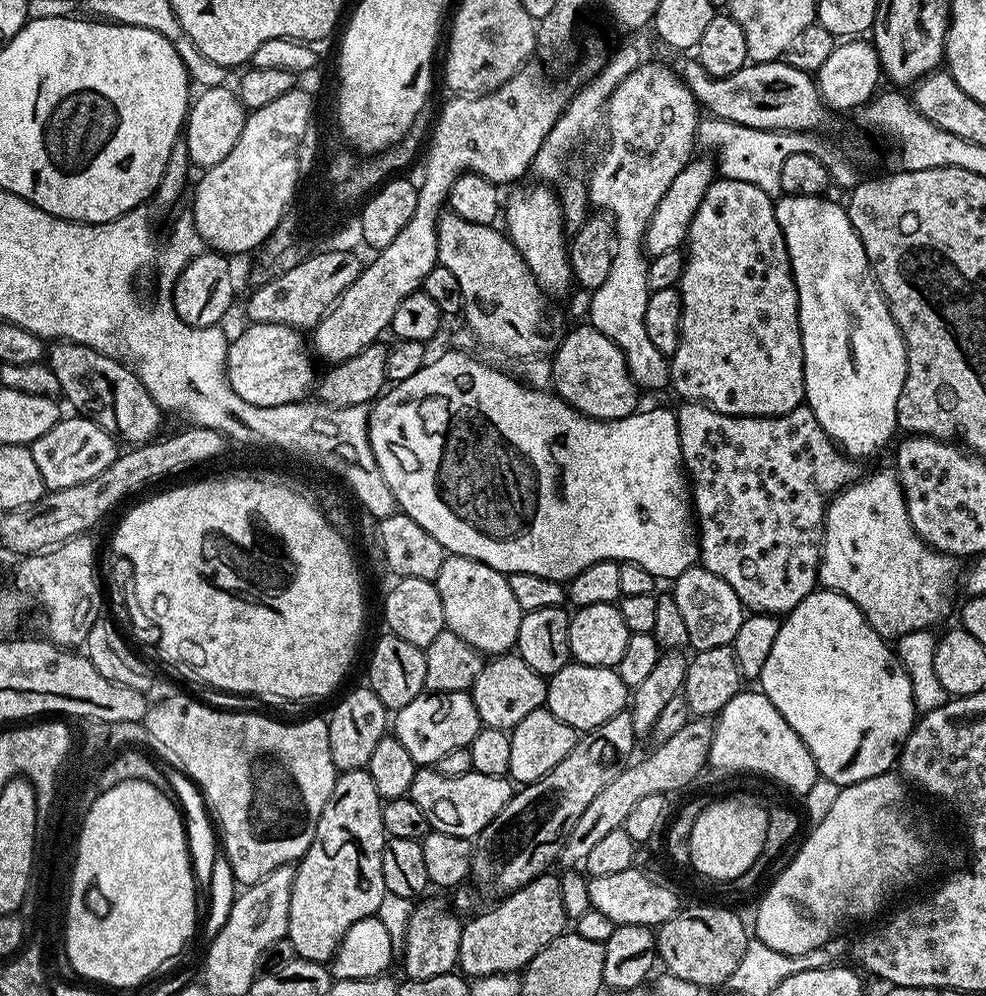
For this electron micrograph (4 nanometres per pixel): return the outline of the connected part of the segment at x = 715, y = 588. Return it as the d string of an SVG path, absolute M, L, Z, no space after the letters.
M693 566L677 576L671 585L670 594L678 602L678 611L686 621L688 643L696 652L710 650L712 647L726 647L736 639L742 626L746 609L740 603L738 594L718 574L710 574L702 566Z

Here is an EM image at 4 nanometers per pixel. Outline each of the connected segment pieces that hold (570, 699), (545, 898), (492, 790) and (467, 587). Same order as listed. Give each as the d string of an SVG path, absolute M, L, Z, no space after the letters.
M569 662L548 680L548 711L554 714L554 718L566 722L566 726L575 728L580 734L591 732L592 729L602 726L602 722L610 722L614 714L625 711L629 704L630 690L615 668Z
M545 874L526 882L499 901L497 908L476 916L460 930L458 968L465 977L479 978L494 974L519 973L554 938L563 936L570 921L562 906L560 878Z
M417 767L414 782L410 786L408 796L426 814L429 829L442 834L475 838L479 832L486 830L490 822L510 802L514 791L511 779L503 776L487 776L477 772L467 772L461 776L447 776L435 767Z
M449 555L442 570L438 570L435 586L442 598L442 610L447 631L458 634L485 657L508 654L515 649L518 626L524 613L510 591L505 573L494 570L469 556Z

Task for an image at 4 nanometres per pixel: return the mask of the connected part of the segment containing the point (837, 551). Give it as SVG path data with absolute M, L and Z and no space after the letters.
M895 471L876 472L865 480L857 479L832 497L824 516L819 583L829 592L841 592L850 598L862 610L866 622L885 640L892 642L911 632L936 626L952 604L952 583L958 580L956 564L947 552L937 552L914 530L904 501L904 488Z

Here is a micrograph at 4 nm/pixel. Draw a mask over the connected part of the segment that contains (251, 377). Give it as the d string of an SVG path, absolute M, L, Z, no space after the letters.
M249 323L247 327L237 340L229 343L224 362L228 385L234 394L238 394L242 402L250 402L250 406L263 408L301 403L314 384L305 337L303 340L297 329L288 328L285 324Z

